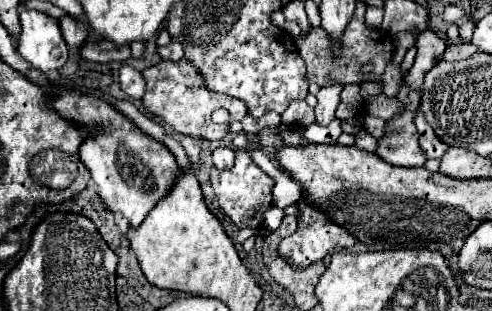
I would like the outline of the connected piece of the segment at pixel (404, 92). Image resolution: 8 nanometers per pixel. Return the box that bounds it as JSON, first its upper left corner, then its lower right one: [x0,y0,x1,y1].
[376,47,426,167]

